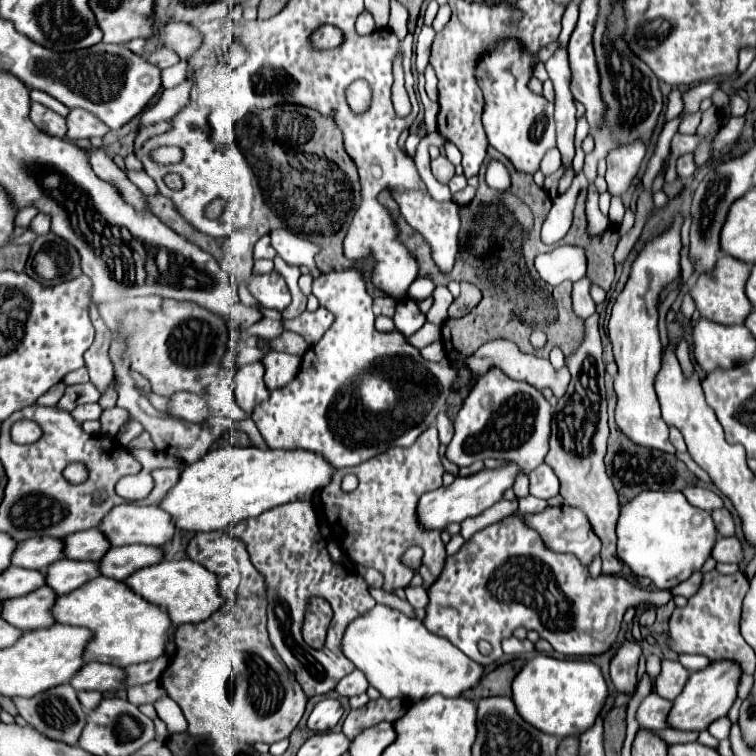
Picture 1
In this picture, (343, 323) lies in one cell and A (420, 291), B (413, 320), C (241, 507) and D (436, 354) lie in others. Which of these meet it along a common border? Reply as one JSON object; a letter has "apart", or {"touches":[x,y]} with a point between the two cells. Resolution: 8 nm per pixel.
{"A":"apart","B":{"touches":[400,332]},"C":{"touches":[306,450]},"D":{"touches":[427,358]}}

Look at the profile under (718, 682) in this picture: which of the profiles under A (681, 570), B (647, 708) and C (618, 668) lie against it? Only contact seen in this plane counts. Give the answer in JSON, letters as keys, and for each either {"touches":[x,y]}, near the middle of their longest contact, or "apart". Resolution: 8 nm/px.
{"A":"apart","B":{"touches":[667,714]},"C":"apart"}

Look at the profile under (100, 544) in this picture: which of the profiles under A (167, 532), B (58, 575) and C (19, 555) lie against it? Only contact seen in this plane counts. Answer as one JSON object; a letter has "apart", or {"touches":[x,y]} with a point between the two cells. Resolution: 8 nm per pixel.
{"A":{"touches":[104,536]},"B":{"touches":[80,560]},"C":{"touches":[62,547]}}

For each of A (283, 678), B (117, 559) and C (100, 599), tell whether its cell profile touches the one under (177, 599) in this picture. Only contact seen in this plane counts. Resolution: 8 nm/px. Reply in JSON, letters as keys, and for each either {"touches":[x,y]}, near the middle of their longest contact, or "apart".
{"A":{"touches":[204,619]},"B":{"touches":[142,568]},"C":{"touches":[149,602]}}

